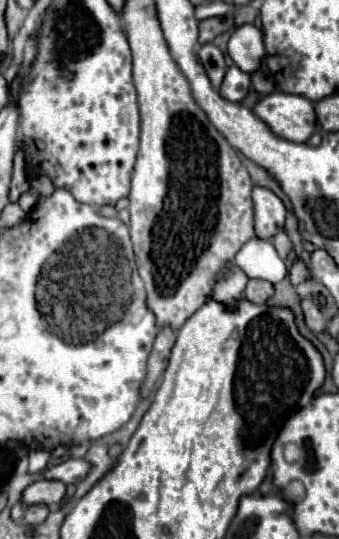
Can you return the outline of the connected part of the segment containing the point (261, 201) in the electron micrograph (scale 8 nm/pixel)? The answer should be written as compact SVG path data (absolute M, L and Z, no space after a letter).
M253 187L255 203L255 233L261 239L273 239L273 235L285 225L287 209L283 201L267 187Z

